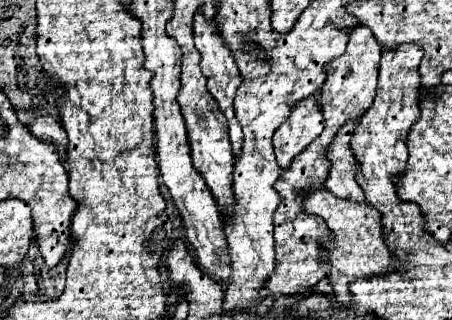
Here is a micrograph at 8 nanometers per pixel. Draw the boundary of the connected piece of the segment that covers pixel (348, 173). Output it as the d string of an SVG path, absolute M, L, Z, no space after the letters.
M357 121L345 123L329 147L331 171L329 171L325 187L339 199L365 201L365 195L363 195L359 183L355 181L359 165L357 165L357 159L351 151L351 145L349 145L351 135L353 135L353 127L357 127Z

